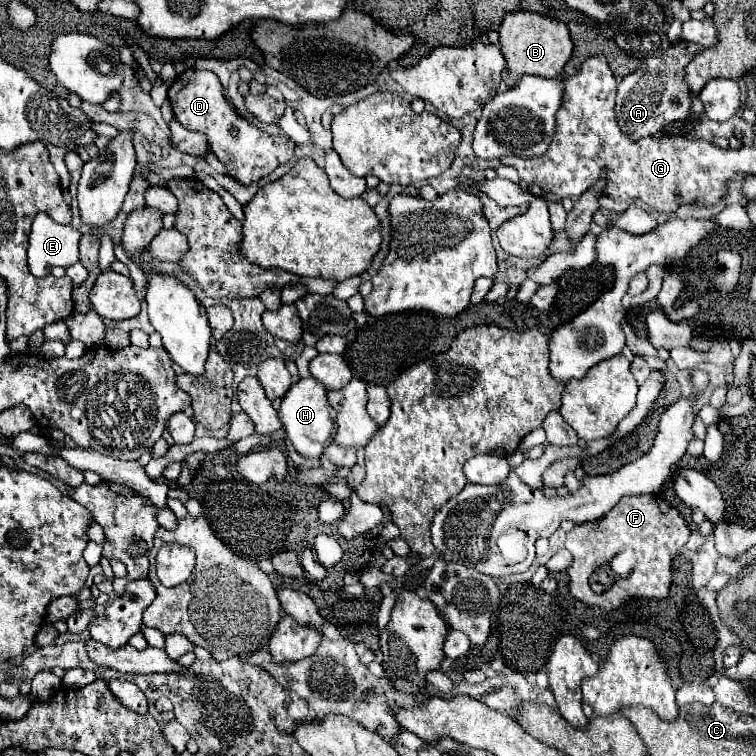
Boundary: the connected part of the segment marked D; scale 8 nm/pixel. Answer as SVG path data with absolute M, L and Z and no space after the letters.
M188 69L182 73L168 89L168 101L182 127L204 133L208 137L210 151L224 163L228 175L242 185L260 181L278 165L284 165L294 157L296 143L288 136L268 135L234 113L234 109L224 101L222 85L212 71Z

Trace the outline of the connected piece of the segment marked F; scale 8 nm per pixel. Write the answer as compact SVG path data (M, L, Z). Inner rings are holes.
M658 495L624 497L600 521L574 525L574 529L568 531L566 549L572 553L572 565L568 567L572 597L608 611L618 609L630 597L666 599L672 583L672 559L684 547L688 535L690 527L680 511ZM604 563L614 569L616 579L608 591L594 593L588 585L588 577Z

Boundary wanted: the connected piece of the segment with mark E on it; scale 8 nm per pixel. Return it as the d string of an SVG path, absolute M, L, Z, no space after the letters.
M38 213L32 221L28 243L28 267L32 275L44 277L52 267L70 267L78 257L82 233L70 225L52 221L46 213Z

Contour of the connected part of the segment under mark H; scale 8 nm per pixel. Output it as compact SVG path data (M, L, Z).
M314 377L300 379L298 383L294 383L290 387L290 391L282 399L278 417L284 423L286 437L294 443L296 451L302 457L320 457L324 447L332 441L334 431L336 431L336 411L328 403L326 387L318 379L314 379Z

